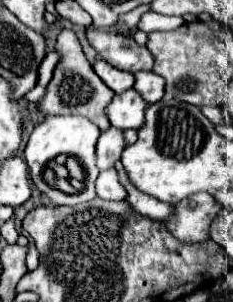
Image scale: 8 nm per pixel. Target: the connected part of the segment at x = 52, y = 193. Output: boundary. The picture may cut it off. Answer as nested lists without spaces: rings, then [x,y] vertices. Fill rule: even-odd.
[[[46,116],[36,128],[34,132],[30,134],[28,138],[28,144],[26,144],[26,150],[24,150],[24,158],[26,158],[26,164],[30,168],[30,178],[34,182],[34,186],[46,194],[54,204],[58,206],[76,206],[76,204],[82,204],[82,202],[88,202],[88,200],[94,200],[96,198],[96,190],[94,190],[94,180],[98,176],[98,168],[96,168],[96,142],[98,142],[98,136],[100,136],[100,128],[82,118],[82,116]],[[58,154],[70,154],[70,156],[76,156],[86,172],[86,180],[84,180],[84,190],[78,192],[78,194],[66,194],[54,186],[50,186],[46,180],[44,180],[44,170],[48,166],[48,162],[52,162]]]

